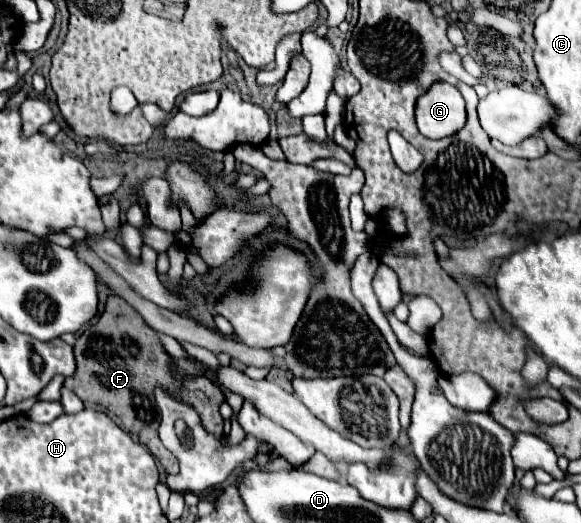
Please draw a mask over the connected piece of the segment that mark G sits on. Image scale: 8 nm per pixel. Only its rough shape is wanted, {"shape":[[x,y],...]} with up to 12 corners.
{"shape":[[437,82],[417,100],[417,126],[445,138],[465,126],[465,100]]}

